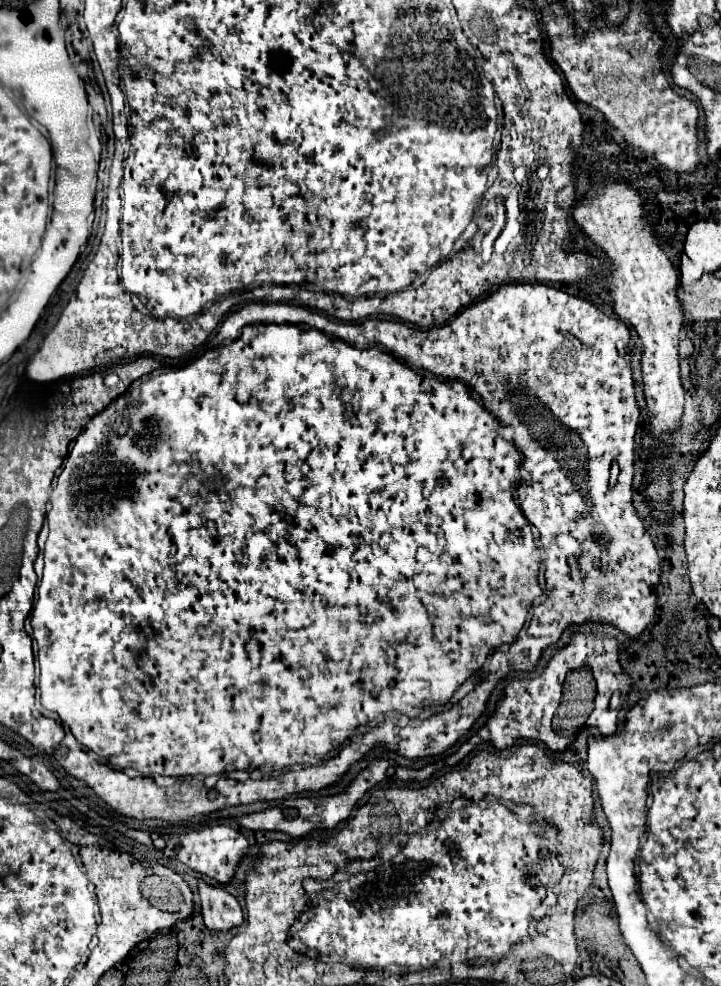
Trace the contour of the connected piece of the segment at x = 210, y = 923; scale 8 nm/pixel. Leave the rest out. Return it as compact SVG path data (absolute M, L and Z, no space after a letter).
M200 882L198 892L206 928L222 932L232 930L234 926L240 926L244 922L244 914L238 900L222 886L210 886L206 882Z

